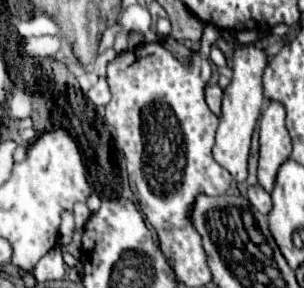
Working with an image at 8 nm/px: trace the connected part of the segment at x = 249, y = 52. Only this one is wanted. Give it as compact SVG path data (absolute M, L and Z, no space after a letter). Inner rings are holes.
M238 47L234 51L234 75L230 85L224 89L222 97L222 117L216 131L216 143L212 155L218 165L222 165L236 183L248 177L248 157L250 157L250 137L254 133L264 95L262 95L262 71L266 67L266 53L256 47Z

